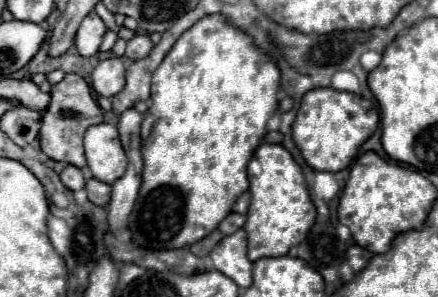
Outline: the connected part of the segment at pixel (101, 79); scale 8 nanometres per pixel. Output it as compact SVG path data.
M118 57L100 61L92 71L92 87L102 97L114 97L124 89L124 65Z

